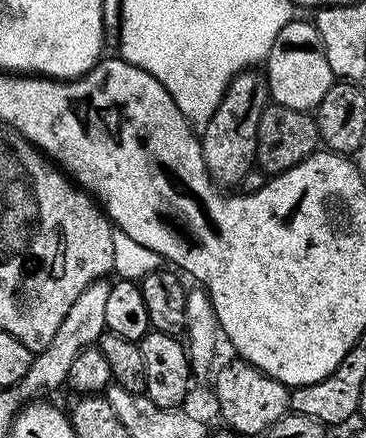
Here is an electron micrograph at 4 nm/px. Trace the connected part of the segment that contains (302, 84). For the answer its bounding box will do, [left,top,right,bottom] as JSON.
[266,18,334,113]

